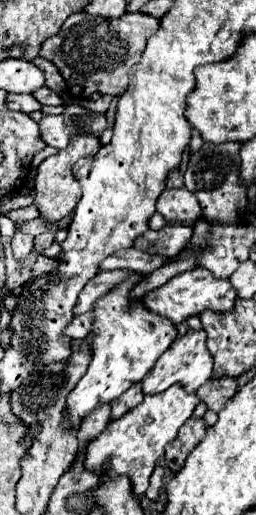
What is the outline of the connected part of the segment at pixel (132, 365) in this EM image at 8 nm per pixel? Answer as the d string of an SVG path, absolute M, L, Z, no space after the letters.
M132 274L112 292L102 296L94 304L94 352L88 372L80 378L76 388L66 398L66 412L64 412L64 428L76 428L84 422L84 418L100 408L102 404L112 404L122 392L126 392L132 384L140 382L156 364L156 360L170 348L176 338L176 326L170 320L164 320L158 314L146 310L140 302L130 306L128 292L140 280L140 274Z

